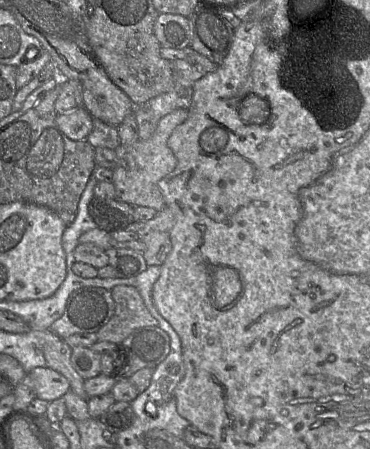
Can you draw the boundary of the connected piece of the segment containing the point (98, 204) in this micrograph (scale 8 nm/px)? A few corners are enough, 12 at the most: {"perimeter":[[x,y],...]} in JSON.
{"perimeter":[[93,197],[89,214],[98,228],[112,232],[135,222],[133,206]]}

